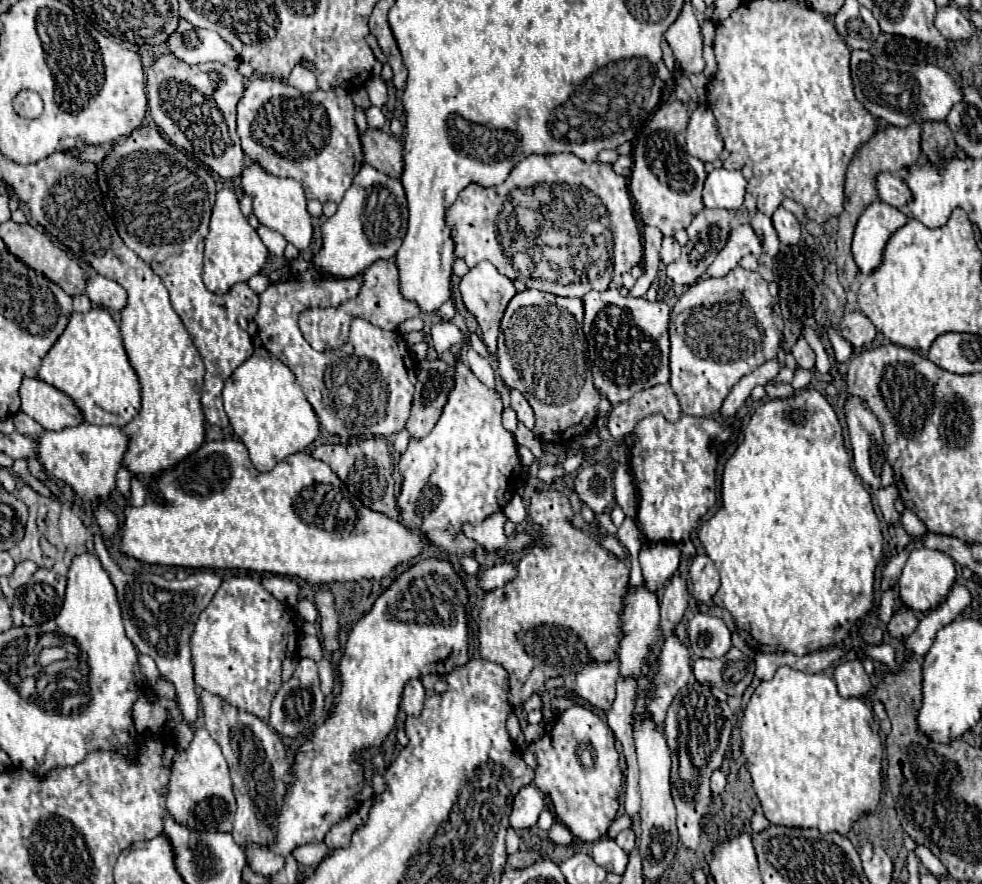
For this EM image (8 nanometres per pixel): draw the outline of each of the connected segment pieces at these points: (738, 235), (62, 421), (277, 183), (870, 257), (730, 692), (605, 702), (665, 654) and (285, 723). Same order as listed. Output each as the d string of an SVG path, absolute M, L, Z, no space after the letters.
M749 224L735 226L735 228L731 228L731 234L727 238L727 244L717 254L715 262L709 266L709 270L703 274L703 278L727 274L729 270L733 270L737 266L737 262L745 254L761 256L761 252L763 252L763 246L761 246L761 240L757 238L757 234L753 232L753 228Z
M37 378L21 382L21 410L45 430L63 430L85 422L83 412L65 392Z
M247 160L241 172L241 188L243 188L243 194L247 194L253 200L253 214L263 226L277 230L289 244L293 244L299 250L309 246L313 238L313 228L311 228L311 218L305 208L305 194L299 182L291 178L273 176L265 172L259 162Z
M875 200L865 208L855 226L851 244L851 254L861 274L867 276L881 266L889 238L905 226L905 222L907 216L903 212L881 200Z
M731 648L723 658L717 660L699 658L693 664L693 674L697 682L701 684L707 682L709 686L723 690L727 696L737 698L741 698L741 694L751 684L753 672L755 672L753 660L739 652L737 648Z
M619 658L609 662L589 662L575 680L575 692L595 708L609 710L615 700L615 680L619 676Z
M671 636L663 642L663 650L657 658L655 678L653 678L653 698L647 702L647 712L651 722L659 732L663 732L665 712L673 696L687 684L691 678L691 654L687 646L679 642L677 636Z
M301 658L293 676L283 682L281 690L275 694L271 704L271 718L269 724L283 736L301 736L313 726L317 726L325 716L325 696L319 688L319 676L317 676L317 664L311 658Z

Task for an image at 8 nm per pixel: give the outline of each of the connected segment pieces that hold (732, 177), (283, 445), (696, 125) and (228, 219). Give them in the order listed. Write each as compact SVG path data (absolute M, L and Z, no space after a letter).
M713 170L703 188L703 204L707 208L739 210L743 206L747 180L739 170Z
M263 348L255 350L225 382L223 404L233 432L247 446L251 462L259 472L269 472L283 458L303 452L319 434L317 416L297 384L297 378Z
M707 104L697 106L687 126L687 154L701 162L715 162L723 152L723 138L717 132L717 122Z
M223 188L217 192L213 206L209 234L205 238L205 262L203 262L203 282L209 292L225 294L233 284L247 282L257 274L267 262L267 246L261 242L255 228L249 226L239 210L239 200L233 190Z

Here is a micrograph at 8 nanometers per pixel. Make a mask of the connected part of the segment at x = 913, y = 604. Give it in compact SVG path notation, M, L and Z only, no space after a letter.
M925 546L913 548L907 556L907 562L905 562L901 578L899 578L901 602L911 610L925 612L925 610L937 606L943 598L947 598L953 582L955 582L955 564L953 564L951 556L947 556L945 552L939 552L939 550L929 550Z

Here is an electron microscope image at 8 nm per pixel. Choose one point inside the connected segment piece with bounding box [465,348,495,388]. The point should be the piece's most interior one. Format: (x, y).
(479, 365)

